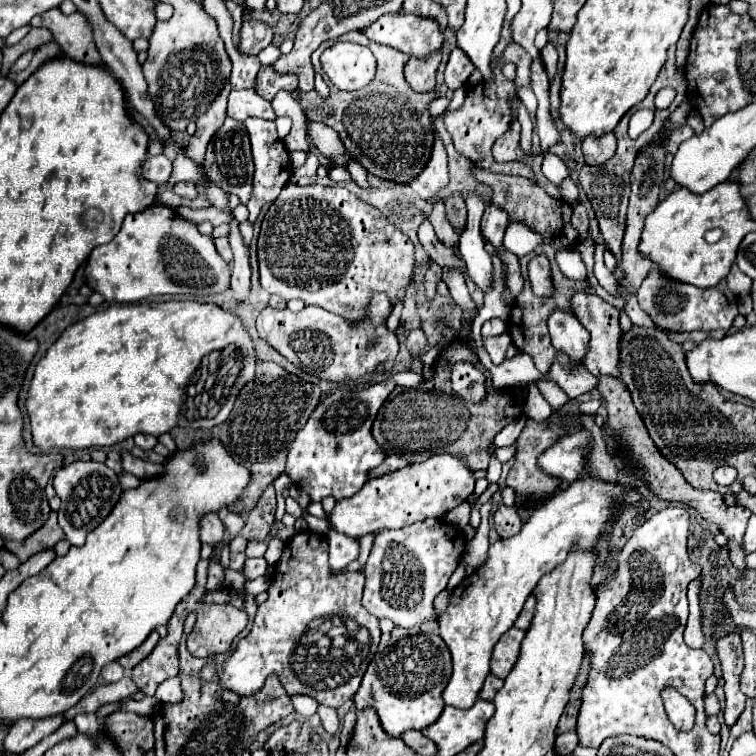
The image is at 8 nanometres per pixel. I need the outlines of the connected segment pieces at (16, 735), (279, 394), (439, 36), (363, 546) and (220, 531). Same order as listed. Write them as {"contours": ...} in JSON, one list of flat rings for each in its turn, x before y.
{"contours":[[[63,713,45,719,19,719,15,725,11,725,5,737,5,749,11,753,23,753,39,743,43,737,47,737,51,731,55,731,63,721]],[[257,361,257,379,253,379,249,387,243,387,225,423,213,429,181,429,179,427,179,429,171,429,169,433,177,443,177,449,189,449,191,443,203,441,209,437,217,437,223,441,223,445,229,449,233,459,243,467,247,467,253,475,249,487,245,489,245,495,233,507,235,513,247,513,257,505,263,491,285,471,287,449,293,443,297,431,307,423,309,415,315,411,319,403,319,395,321,395,319,387,287,373,277,363]],[[403,11,379,17,365,29,365,35,371,41,391,45,393,49,415,59,429,57,443,45,443,33,439,31,437,21]],[[367,534,367,535,359,538,360,553,359,553,357,560,363,566,367,562,369,553,372,549,373,539,374,539,374,534]],[[205,515,201,519,201,541,211,545,213,549,223,543,225,537,225,527,217,515]]]}

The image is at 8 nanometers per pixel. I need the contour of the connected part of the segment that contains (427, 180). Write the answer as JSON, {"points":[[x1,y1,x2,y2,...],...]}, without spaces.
{"points":[[435,131,435,143,433,143,431,157,429,157,425,169,409,185,423,199,435,199,437,193,439,193,439,189,445,187,447,183,449,183,449,175,447,175,447,153,445,153,445,147,443,147,443,141,441,141,439,133]]}

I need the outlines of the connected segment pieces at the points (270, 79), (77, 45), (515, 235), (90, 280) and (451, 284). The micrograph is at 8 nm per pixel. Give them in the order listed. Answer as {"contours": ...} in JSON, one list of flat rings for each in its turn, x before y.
{"contours":[[[273,65,261,67,257,75,257,93,265,99,273,99,273,95,279,89,295,89,297,87,297,77,279,77]],[[49,9,43,15,33,17,33,27,47,27,53,33,53,41,75,61,81,63,101,63,97,47,93,43,91,27,79,11,65,15,59,9]],[[521,221,511,222,505,231,503,246,518,257,533,253,541,245,543,245,541,233,533,231,531,227,525,227,525,223]],[[153,203,145,211,125,215,121,231,113,241,95,247,85,265,85,285,101,293,107,303,135,303,153,295,213,295,227,289,229,277,229,265,217,255,213,239,201,235,197,225,181,219,171,207,159,203]],[[443,269,443,281,447,283,453,301,461,307,461,313,477,315,477,305,469,295,469,289,467,289,463,273,459,269]]]}

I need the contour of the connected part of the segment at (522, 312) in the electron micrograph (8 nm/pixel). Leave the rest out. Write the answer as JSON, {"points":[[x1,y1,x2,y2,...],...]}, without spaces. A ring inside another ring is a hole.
{"points":[[527,281,523,293,513,303,513,311,507,323,507,329,517,347,519,347,519,335,523,335,525,339,523,351,533,357,535,367,541,373,549,371,551,361,555,357,547,331,547,317,549,311,553,309,557,309,553,297,537,297]]}

